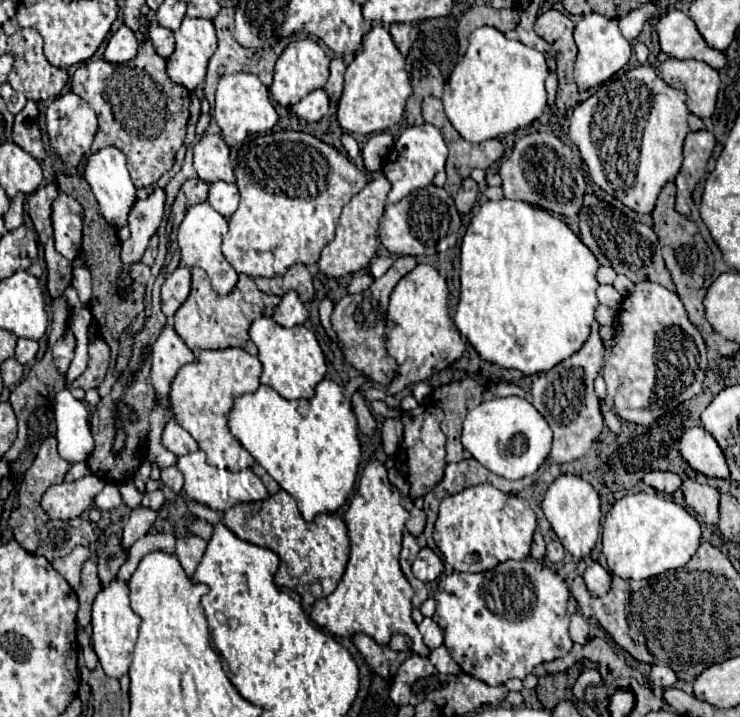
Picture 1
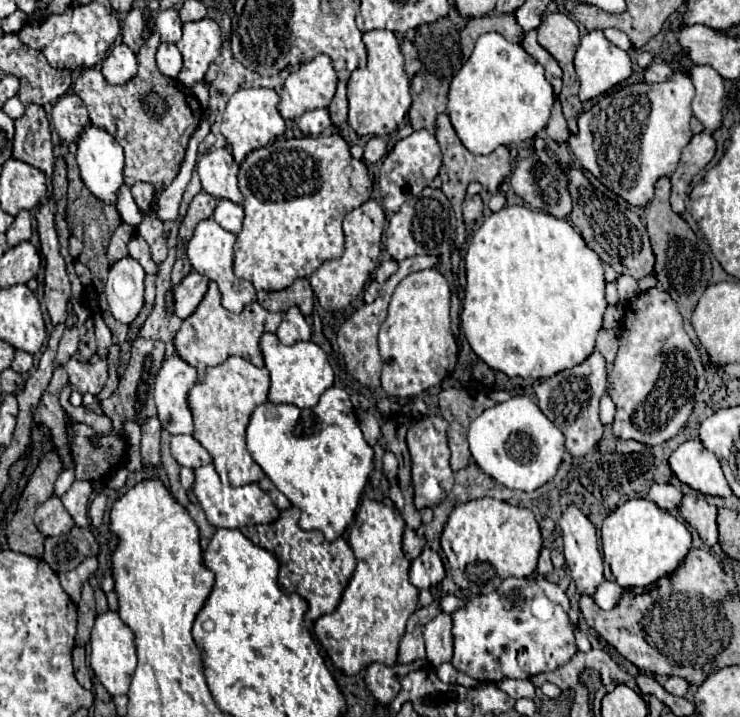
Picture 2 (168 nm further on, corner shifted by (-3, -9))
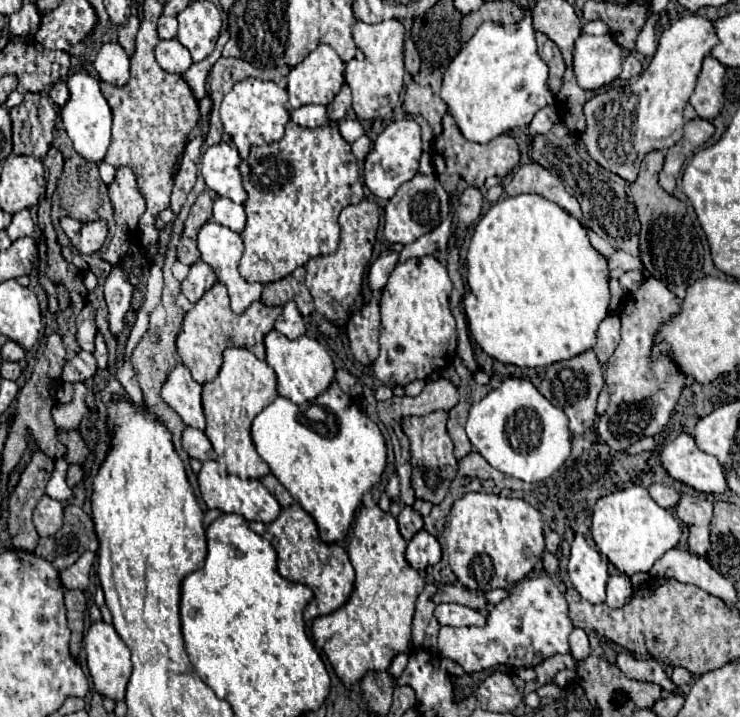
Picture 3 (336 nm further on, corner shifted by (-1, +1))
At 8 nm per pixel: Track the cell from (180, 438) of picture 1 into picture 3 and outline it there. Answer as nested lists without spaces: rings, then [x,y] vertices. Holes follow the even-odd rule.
[[[190,426],[182,434],[182,448],[190,454],[190,458],[196,458],[200,462],[212,460],[212,454],[214,454],[208,436],[202,430],[196,430]]]

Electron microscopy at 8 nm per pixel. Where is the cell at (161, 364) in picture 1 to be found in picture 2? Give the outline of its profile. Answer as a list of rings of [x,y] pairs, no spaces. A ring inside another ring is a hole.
[[[176,352],[166,356],[154,388],[154,402],[158,408],[158,420],[166,432],[192,434],[192,416],[188,408],[188,390],[196,384],[196,370],[184,362]]]

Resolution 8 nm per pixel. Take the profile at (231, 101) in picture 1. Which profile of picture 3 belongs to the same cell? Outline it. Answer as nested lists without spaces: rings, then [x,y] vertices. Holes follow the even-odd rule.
[[[244,80],[242,84],[236,84],[222,100],[220,106],[220,118],[224,132],[230,134],[232,142],[236,144],[242,158],[248,158],[252,146],[262,146],[276,142],[284,136],[284,126],[290,120],[288,110],[284,108],[288,100],[288,94],[284,88],[280,88],[274,82],[262,82],[262,80]]]

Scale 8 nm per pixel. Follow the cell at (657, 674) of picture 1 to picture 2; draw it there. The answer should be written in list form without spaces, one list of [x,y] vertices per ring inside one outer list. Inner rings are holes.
[[[670,676],[666,682],[664,682],[664,690],[674,694],[674,696],[684,696],[686,690],[688,690],[688,682],[680,676]]]

